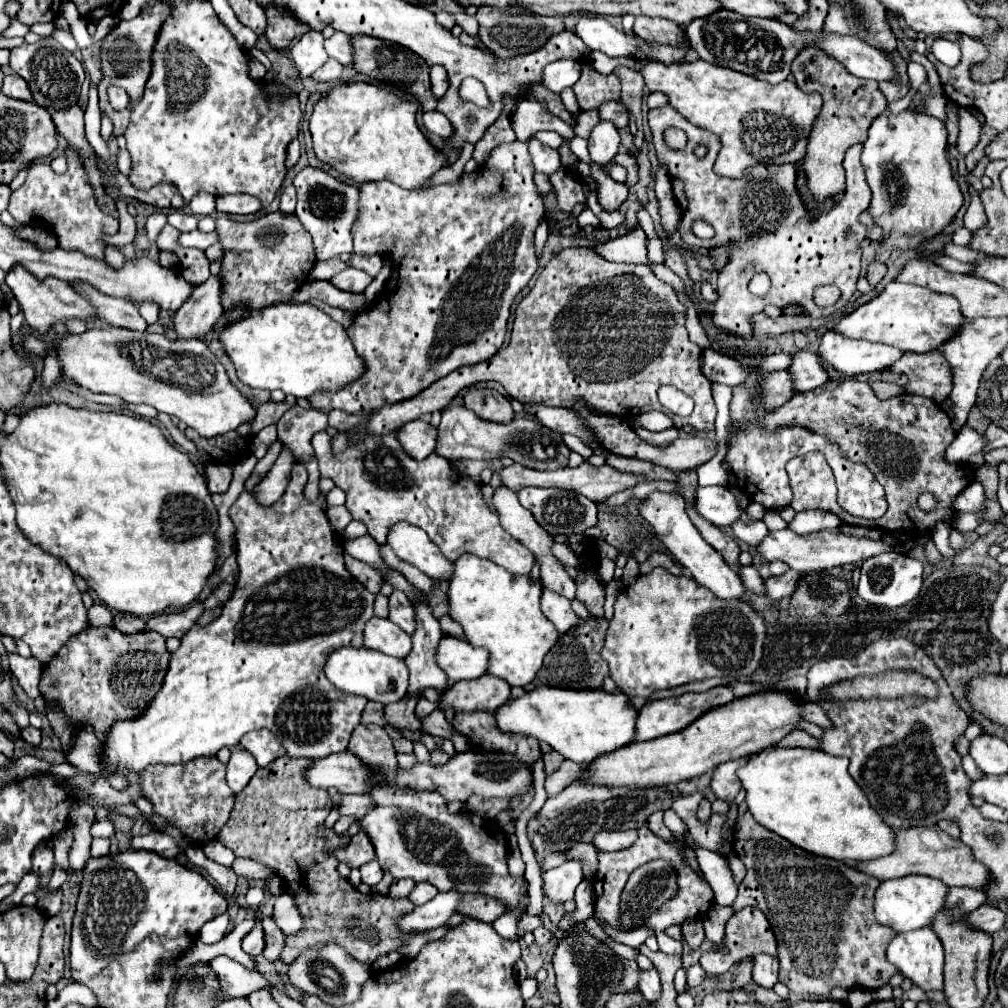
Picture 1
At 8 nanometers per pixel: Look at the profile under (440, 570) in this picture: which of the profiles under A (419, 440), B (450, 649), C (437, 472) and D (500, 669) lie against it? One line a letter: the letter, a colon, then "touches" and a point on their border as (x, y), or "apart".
A: apart
B: apart
C: touches (426, 535)
D: touches (453, 573)

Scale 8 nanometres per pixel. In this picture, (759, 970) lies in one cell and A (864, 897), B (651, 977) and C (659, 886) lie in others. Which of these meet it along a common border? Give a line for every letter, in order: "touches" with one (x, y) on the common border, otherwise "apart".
A: touches (778, 970)
B: apart
C: apart

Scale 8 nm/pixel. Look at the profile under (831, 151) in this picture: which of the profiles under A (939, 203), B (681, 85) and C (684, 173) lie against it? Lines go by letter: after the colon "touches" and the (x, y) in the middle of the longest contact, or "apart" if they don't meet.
A: touches (870, 125)
B: touches (818, 114)
C: touches (843, 166)

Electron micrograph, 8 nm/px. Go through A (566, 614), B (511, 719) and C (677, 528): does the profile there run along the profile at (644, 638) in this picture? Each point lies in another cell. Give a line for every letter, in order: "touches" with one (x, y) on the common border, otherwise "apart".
A: apart
B: touches (623, 692)
C: touches (714, 592)

